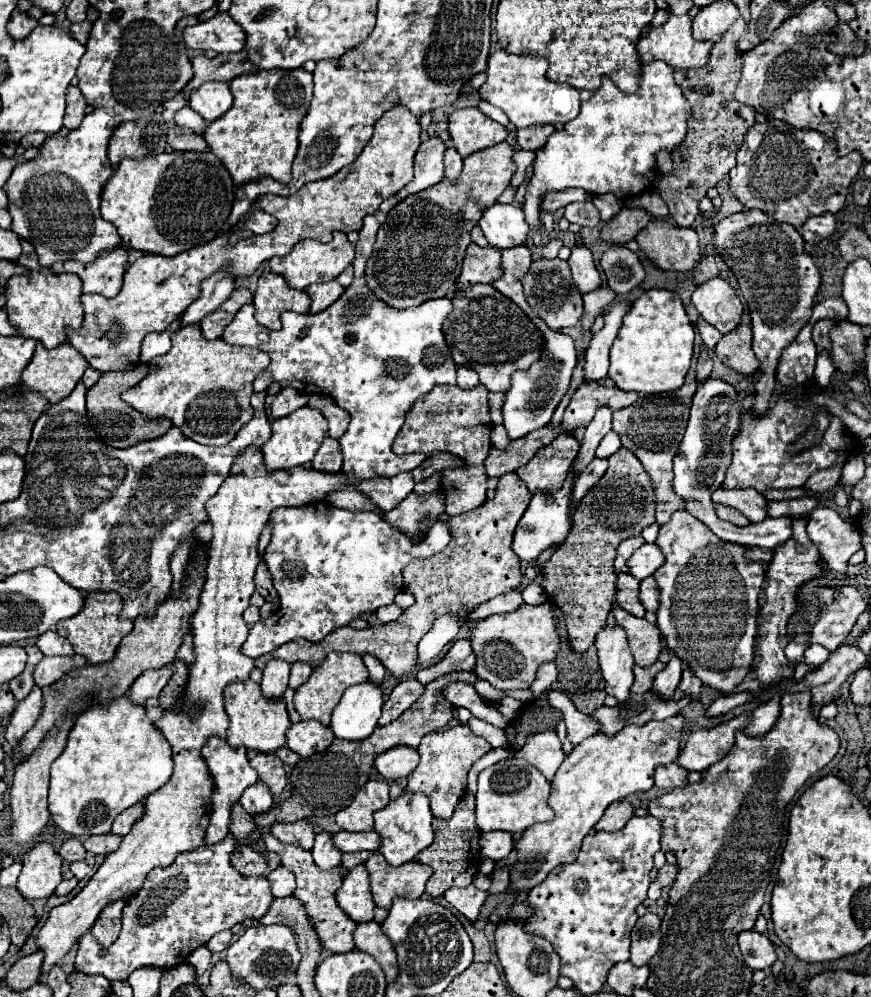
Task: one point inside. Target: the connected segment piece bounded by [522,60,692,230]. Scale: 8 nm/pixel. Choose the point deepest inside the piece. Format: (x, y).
(611, 146)

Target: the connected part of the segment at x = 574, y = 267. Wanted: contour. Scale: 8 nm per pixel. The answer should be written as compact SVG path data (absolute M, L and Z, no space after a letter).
M586 246L572 248L572 256L568 258L572 280L578 286L580 294L588 294L600 288L600 274L592 260L592 252Z

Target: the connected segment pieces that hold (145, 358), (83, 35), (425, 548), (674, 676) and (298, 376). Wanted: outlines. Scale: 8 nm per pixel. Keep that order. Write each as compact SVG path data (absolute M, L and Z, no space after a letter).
M180 320L172 322L162 334L148 334L148 336L144 338L144 342L142 342L140 360L142 360L142 362L150 362L152 358L166 354L166 352L170 350L170 346L172 346L172 344L170 344L170 338L172 338L172 334L174 334L178 328L180 328Z
M86 20L86 22L80 22L80 24L72 24L70 26L70 34L72 34L72 38L76 38L80 44L86 44L86 40L88 40L88 34L90 34L90 28L92 28L92 24Z
M328 502L306 504L296 508L278 508L269 516L268 526L272 528L272 540L266 548L264 560L272 574L274 588L280 598L280 610L272 620L260 620L250 628L246 642L242 644L242 654L258 658L266 652L274 652L284 642L294 638L304 638L310 642L320 642L332 630L350 624L364 612L374 612L380 606L392 604L394 596L402 590L402 568L416 558L430 558L444 550L450 542L448 522L436 520L424 542L412 544L404 534L392 528L376 512L350 512L336 508Z
M668 650L668 656L670 660L666 662L664 670L656 674L656 680L654 680L654 690L662 696L662 698L672 698L676 688L678 688L678 682L680 682L680 674L682 674L682 662L680 658L676 658L676 654L672 654Z
M428 138L420 144L416 158L414 158L414 180L406 184L400 192L396 192L392 198L384 200L378 208L376 214L364 218L364 226L360 232L360 240L356 242L356 258L354 258L354 280L352 284L344 290L344 294L326 310L318 314L296 314L296 312L284 312L282 314L282 330L268 330L256 324L254 317L253 303L247 304L238 310L230 326L224 330L222 340L228 344L238 344L238 346L254 346L270 354L270 366L256 376L254 382L254 392L264 392L268 386L278 384L280 388L296 388L302 394L326 394L336 400L340 408L344 408L350 414L350 426L348 432L340 438L342 454L344 454L344 466L342 470L348 476L356 476L360 480L372 478L372 476L396 476L404 470L414 470L424 456L396 456L392 452L392 442L396 438L396 432L402 428L408 410L414 406L418 398L428 394L434 386L456 385L456 373L458 366L450 356L446 338L442 334L442 322L444 316L452 312L452 300L450 298L438 298L432 302L424 302L416 308L408 310L392 310L386 302L380 302L376 294L366 284L366 262L372 254L372 246L376 242L376 232L384 224L388 212L392 206L402 202L404 198L418 194L424 188L430 188L438 184L444 178L444 150L446 142L442 138Z

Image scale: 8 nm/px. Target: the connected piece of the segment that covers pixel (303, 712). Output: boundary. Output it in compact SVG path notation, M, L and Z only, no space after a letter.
M332 652L326 656L326 662L322 662L318 668L312 670L312 676L296 690L294 694L294 708L302 716L302 720L318 720L322 726L328 726L330 714L334 706L340 702L344 690L348 686L360 684L368 680L368 670L358 654L340 654Z

